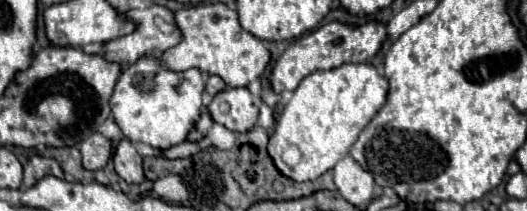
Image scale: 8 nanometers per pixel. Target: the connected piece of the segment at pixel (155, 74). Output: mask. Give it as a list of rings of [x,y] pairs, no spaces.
[[[144,55],[134,65],[122,71],[114,87],[110,107],[116,125],[122,129],[124,137],[128,137],[130,141],[142,141],[164,151],[186,141],[186,135],[200,117],[202,93],[204,79],[198,69],[176,73],[166,69],[160,57]]]

